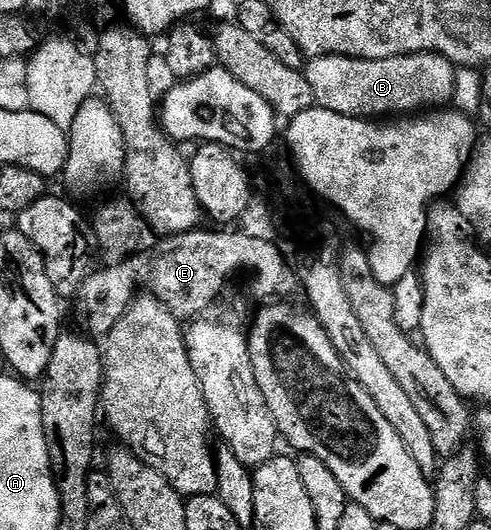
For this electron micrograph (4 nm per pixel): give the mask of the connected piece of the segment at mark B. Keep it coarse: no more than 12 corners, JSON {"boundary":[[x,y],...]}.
{"boundary":[[327,54],[302,73],[319,109],[376,120],[451,103],[441,54]]}

